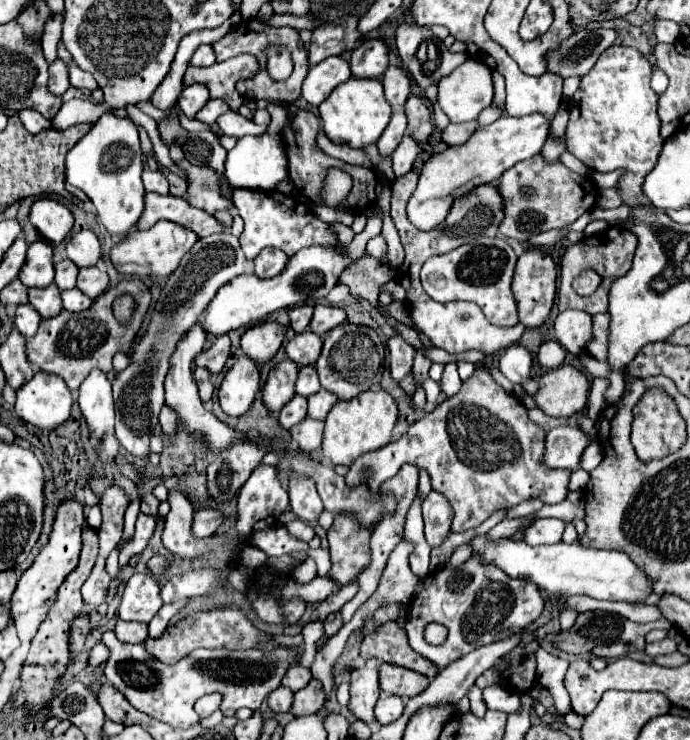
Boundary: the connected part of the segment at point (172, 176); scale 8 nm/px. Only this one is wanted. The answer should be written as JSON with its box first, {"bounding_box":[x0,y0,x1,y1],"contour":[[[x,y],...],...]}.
{"bounding_box":[166,173,186,197],"contour":[[[168,173],[166,177],[168,177],[168,183],[170,183],[170,193],[184,197],[184,193],[186,193],[186,181],[182,177],[178,177],[176,173]]]}

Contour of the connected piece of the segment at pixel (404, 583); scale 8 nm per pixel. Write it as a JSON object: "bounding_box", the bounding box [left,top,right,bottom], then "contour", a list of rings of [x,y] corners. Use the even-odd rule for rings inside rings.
{"bounding_box":[342,539,422,633],"contour":[[[402,539],[396,549],[390,553],[390,559],[388,559],[388,565],[386,565],[386,571],[384,571],[384,577],[376,589],[376,593],[372,595],[372,599],[352,617],[352,621],[348,625],[344,625],[342,629],[350,629],[350,633],[354,629],[360,627],[362,623],[362,617],[370,611],[376,609],[378,603],[410,603],[410,599],[414,597],[414,593],[418,589],[422,589],[422,579],[416,577],[412,571],[410,571],[410,565],[408,565],[408,557],[410,553],[414,551],[414,543]]]}

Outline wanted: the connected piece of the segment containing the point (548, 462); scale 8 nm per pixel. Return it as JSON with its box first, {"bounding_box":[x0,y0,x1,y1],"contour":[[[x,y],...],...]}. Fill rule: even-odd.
{"bounding_box":[542,427,588,491],"contour":[[[556,427],[546,433],[542,463],[548,469],[570,469],[570,491],[580,491],[588,483],[588,473],[580,469],[580,455],[586,445],[588,437],[580,429]]]}

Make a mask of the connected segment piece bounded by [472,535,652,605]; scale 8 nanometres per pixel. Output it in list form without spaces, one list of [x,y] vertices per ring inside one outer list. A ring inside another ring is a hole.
[[[486,535],[472,539],[474,551],[484,557],[484,561],[496,561],[496,565],[510,577],[522,577],[536,583],[542,591],[548,591],[550,597],[568,597],[568,595],[588,595],[594,599],[606,601],[624,601],[642,605],[652,593],[652,581],[638,569],[626,553],[620,551],[600,551],[590,549],[578,543],[558,543],[558,545],[538,545],[530,547],[524,541],[498,539],[488,541]]]

